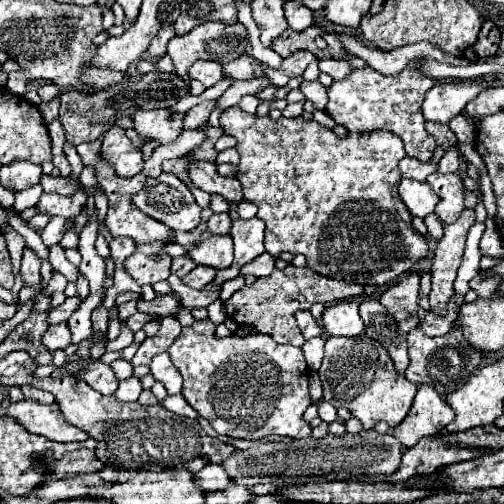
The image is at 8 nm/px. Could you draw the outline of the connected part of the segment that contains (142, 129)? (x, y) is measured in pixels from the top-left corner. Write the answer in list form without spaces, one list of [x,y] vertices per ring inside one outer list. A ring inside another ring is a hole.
[[[136,108],[132,114],[134,128],[138,134],[148,136],[150,140],[162,144],[172,144],[184,126],[186,114],[174,112],[170,108],[154,108],[154,110],[144,110]]]

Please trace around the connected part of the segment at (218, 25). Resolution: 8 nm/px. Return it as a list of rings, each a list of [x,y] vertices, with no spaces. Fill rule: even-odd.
[[[206,22],[202,26],[196,26],[192,32],[184,34],[184,36],[174,36],[168,44],[168,54],[172,56],[172,62],[176,66],[176,74],[184,78],[187,88],[190,89],[190,79],[188,74],[188,66],[192,66],[192,62],[196,60],[216,60],[216,62],[232,62],[236,60],[240,54],[246,52],[246,48],[250,46],[248,40],[248,30],[236,22],[236,24],[222,24],[222,22]]]

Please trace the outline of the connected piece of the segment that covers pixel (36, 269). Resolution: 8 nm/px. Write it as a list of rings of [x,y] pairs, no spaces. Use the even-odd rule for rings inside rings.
[[[26,246],[22,252],[22,264],[20,264],[20,274],[22,274],[24,286],[40,284],[40,264],[42,264],[42,260],[36,256],[36,252]]]

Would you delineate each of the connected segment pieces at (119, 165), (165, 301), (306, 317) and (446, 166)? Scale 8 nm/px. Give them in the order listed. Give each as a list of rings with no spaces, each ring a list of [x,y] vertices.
[[[118,126],[106,130],[102,138],[102,156],[122,178],[132,178],[144,168],[142,152],[126,138],[124,130]]]
[[[172,294],[166,296],[156,296],[154,300],[138,300],[138,312],[154,314],[154,316],[172,316],[178,308],[178,298]]]
[[[302,310],[296,312],[296,320],[298,320],[300,332],[304,334],[304,338],[312,338],[312,336],[320,336],[322,334],[320,324],[308,312],[302,312]]]
[[[450,148],[444,156],[442,156],[442,160],[438,162],[438,174],[448,174],[448,172],[456,172],[456,168],[458,168],[458,152],[454,150],[454,148]]]

